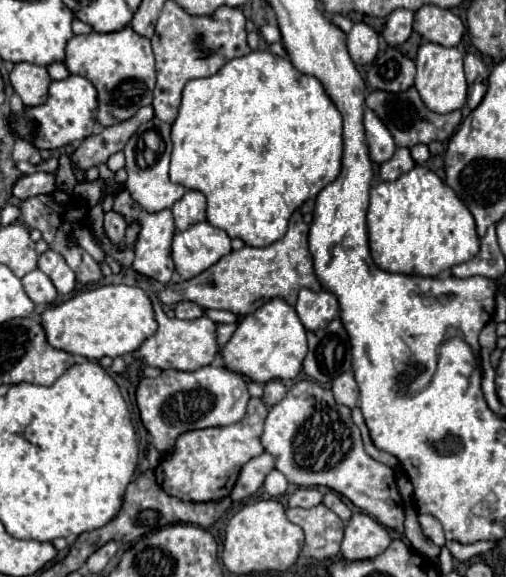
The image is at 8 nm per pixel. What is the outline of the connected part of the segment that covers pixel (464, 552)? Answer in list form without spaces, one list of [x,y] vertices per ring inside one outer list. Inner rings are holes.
[[[446,541],[446,547],[450,549],[450,553],[460,559],[460,561],[468,561],[478,553],[484,553],[490,549],[490,545],[482,545],[482,543],[472,543],[472,545],[462,545],[458,541]]]

